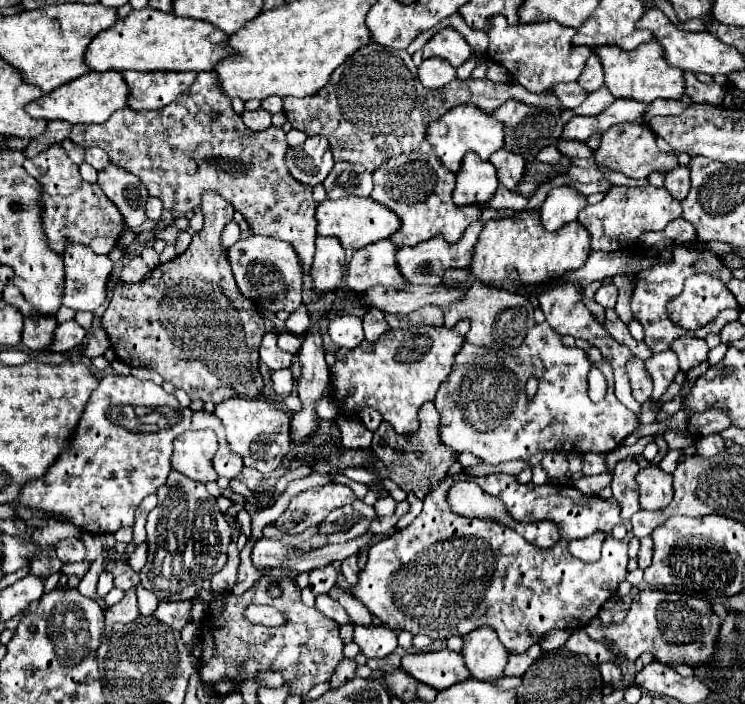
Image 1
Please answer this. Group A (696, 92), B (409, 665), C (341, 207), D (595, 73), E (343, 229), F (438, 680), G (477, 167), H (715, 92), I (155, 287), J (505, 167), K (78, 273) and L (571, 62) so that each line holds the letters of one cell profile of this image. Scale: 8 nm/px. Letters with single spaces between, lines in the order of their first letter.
A H
B F
C E
D
G
I
J
K
L

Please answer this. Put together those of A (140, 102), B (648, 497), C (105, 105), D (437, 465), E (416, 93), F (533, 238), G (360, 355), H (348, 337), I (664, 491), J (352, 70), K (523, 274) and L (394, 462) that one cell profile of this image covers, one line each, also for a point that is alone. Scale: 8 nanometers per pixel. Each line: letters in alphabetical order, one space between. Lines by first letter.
A
B I
C
D L
E J
F K
G
H

